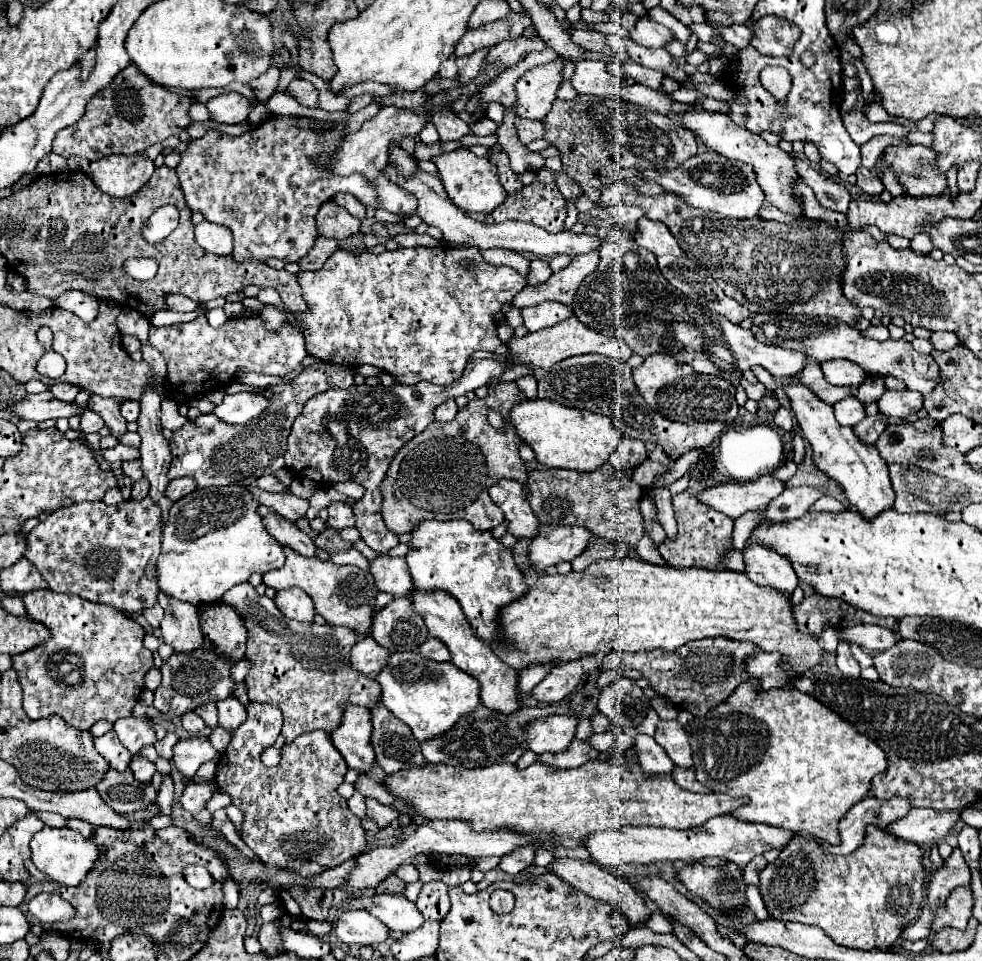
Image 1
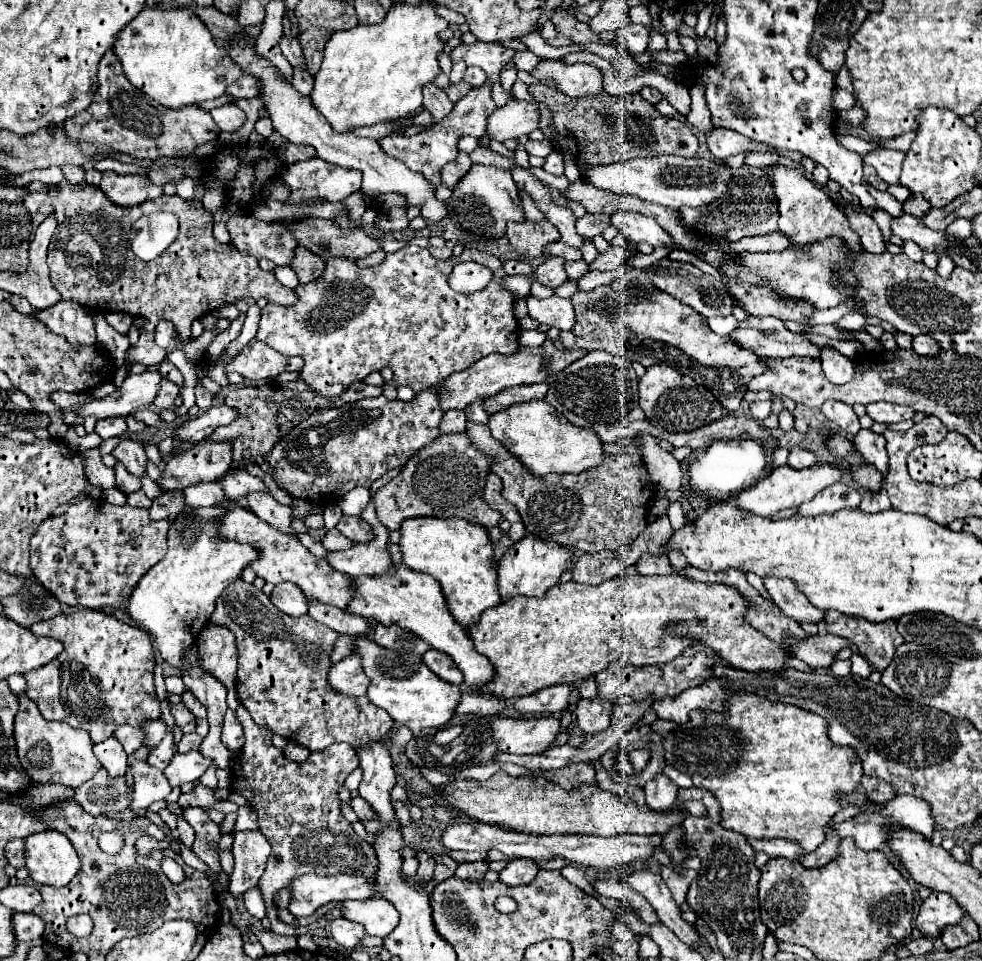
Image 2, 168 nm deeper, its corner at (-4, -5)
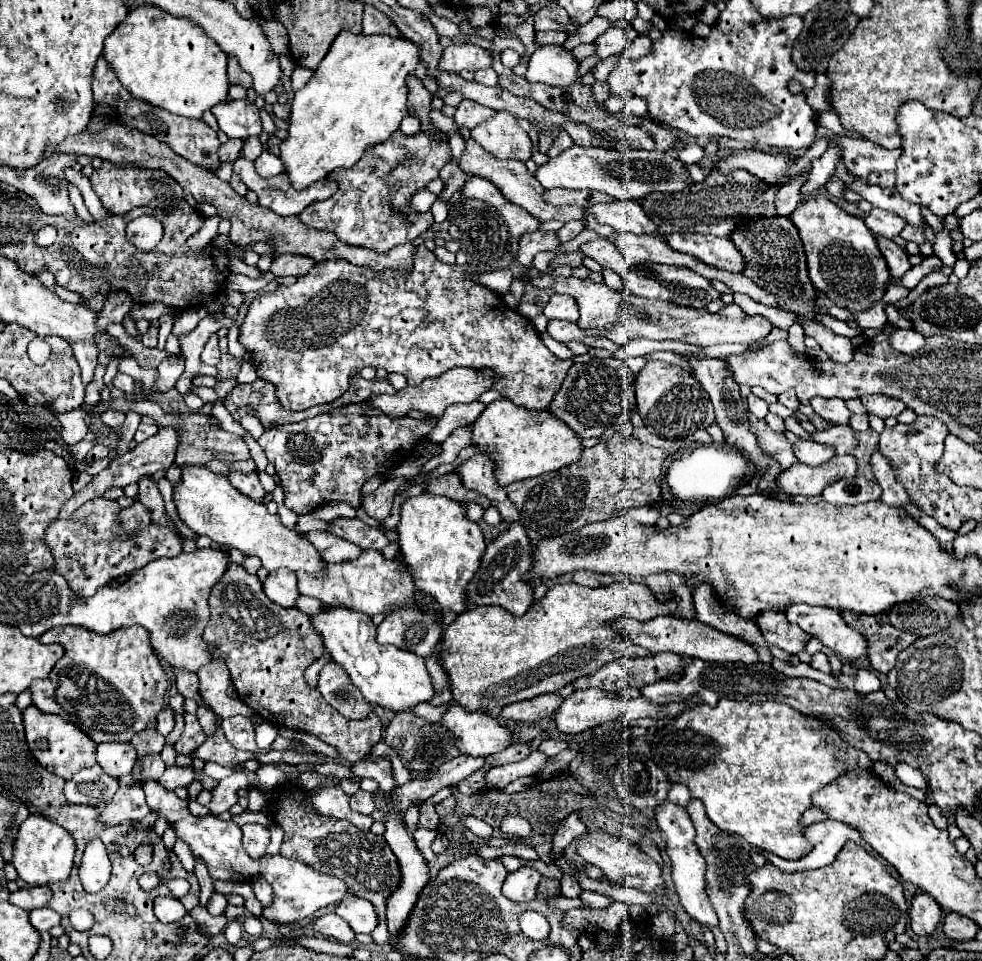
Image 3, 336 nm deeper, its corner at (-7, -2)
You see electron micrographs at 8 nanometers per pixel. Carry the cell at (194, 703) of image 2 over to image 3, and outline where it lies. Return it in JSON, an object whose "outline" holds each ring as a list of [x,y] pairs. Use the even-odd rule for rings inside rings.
{"outline":[[[171,668],[175,674],[175,684],[177,690],[185,696],[185,698],[193,698],[193,690],[197,690],[197,674],[185,668]]]}

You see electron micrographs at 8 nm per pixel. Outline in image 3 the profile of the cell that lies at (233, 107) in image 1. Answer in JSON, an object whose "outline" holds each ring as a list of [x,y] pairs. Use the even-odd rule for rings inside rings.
{"outline":[[[227,100],[213,106],[213,116],[219,122],[219,128],[229,138],[249,138],[261,134],[261,118],[255,102],[243,100]]]}

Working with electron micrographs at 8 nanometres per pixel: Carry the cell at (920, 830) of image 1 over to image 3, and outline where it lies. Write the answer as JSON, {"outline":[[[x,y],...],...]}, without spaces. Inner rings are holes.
{"outline":[[[833,820],[815,822],[815,824],[807,826],[803,830],[803,834],[813,844],[813,850],[799,860],[775,862],[773,854],[769,854],[765,850],[757,850],[757,852],[763,854],[771,866],[775,866],[783,872],[803,872],[803,870],[815,870],[815,868],[829,866],[829,862],[833,862],[833,858],[839,854],[841,846],[847,840],[853,840],[855,844],[863,842],[863,838],[861,838],[861,834],[857,834],[857,830],[853,830],[851,826],[845,826],[841,822],[833,822]]]}

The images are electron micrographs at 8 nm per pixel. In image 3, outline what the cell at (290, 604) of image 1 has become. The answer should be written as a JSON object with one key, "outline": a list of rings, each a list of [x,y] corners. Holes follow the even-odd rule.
{"outline":[[[285,568],[269,572],[269,576],[263,582],[263,592],[269,596],[271,602],[275,602],[283,608],[291,608],[299,596],[295,572],[285,570]]]}

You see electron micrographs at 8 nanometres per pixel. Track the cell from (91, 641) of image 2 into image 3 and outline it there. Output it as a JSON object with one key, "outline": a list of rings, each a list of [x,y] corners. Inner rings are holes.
{"outline":[[[63,626],[45,632],[39,640],[61,644],[65,654],[45,680],[37,680],[29,688],[35,708],[73,722],[97,744],[129,742],[137,732],[155,728],[157,714],[165,706],[169,680],[145,628],[133,626],[101,636],[81,626]]]}

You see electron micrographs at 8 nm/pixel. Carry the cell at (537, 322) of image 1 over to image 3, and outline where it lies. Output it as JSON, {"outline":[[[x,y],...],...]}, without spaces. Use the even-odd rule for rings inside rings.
{"outline":[[[553,294],[543,310],[543,314],[549,320],[569,320],[569,322],[577,322],[579,320],[579,308],[577,302],[569,296],[561,296],[561,294]]]}

